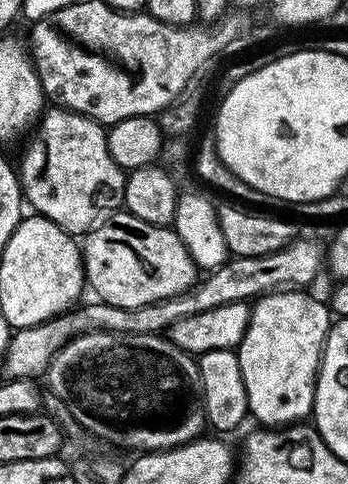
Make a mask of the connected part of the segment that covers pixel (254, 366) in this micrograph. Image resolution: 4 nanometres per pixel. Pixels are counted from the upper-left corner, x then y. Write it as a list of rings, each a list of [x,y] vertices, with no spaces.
[[[282,288],[271,294],[262,294],[252,303],[249,323],[243,340],[237,345],[239,368],[243,372],[243,384],[247,388],[247,404],[250,415],[258,418],[265,428],[280,428],[300,423],[313,412],[313,397],[317,391],[317,373],[321,370],[321,354],[325,350],[325,338],[329,335],[331,311],[324,301],[313,294],[305,294],[301,288]]]

